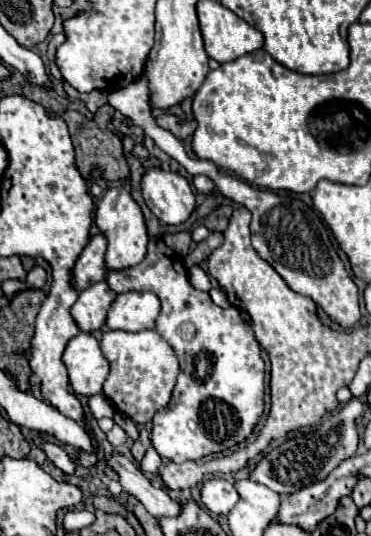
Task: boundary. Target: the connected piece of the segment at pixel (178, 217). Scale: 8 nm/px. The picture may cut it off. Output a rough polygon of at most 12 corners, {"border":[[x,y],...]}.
{"border":[[149,167],[141,193],[167,225],[185,223],[195,209],[189,179]]}

